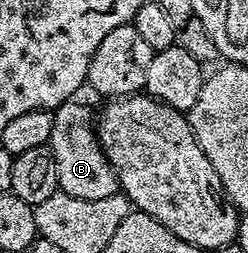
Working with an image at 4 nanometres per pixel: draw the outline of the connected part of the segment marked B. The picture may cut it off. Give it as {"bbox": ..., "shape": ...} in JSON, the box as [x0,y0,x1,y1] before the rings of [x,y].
{"bbox":[48,100,120,200],"shape":[[[69,100],[54,111],[54,132],[50,132],[48,146],[54,156],[58,172],[59,193],[78,196],[78,200],[103,200],[120,190],[120,181],[100,147],[100,136],[94,114],[80,100]]]}

